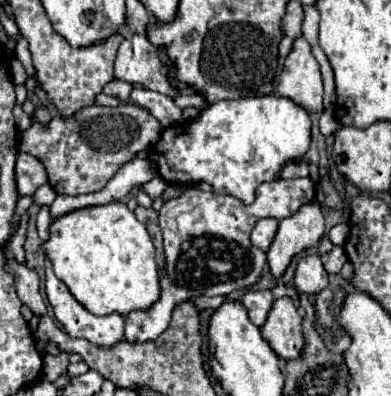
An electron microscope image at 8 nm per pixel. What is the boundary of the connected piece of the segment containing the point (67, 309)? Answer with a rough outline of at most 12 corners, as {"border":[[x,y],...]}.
{"border":[[45,261],[45,293],[71,337],[97,347],[123,339],[123,317],[89,313]]}

